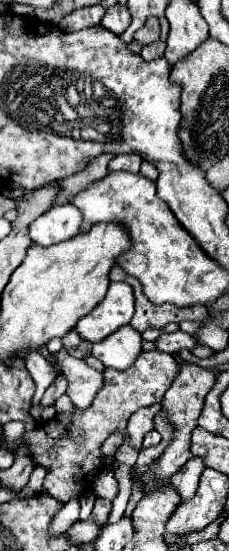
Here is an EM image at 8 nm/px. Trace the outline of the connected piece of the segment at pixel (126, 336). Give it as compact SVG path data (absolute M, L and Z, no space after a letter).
M129 324L121 326L105 340L93 344L93 356L107 368L115 370L125 370L131 366L137 360L137 354L141 354L141 334Z

